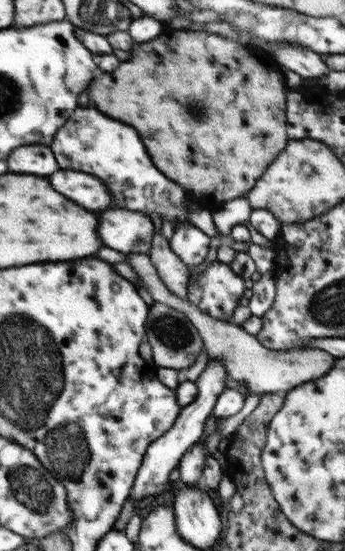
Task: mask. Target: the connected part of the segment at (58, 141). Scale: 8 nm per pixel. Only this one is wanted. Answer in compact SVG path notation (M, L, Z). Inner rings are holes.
M89 107L76 108L67 123L69 125L53 137L53 145L49 145L59 169L77 169L101 177L101 181L109 185L109 193L113 193L112 207L145 215L154 211L173 225L191 224L185 217L183 202L190 205L192 200L182 186L164 177L154 167L134 127L105 117L98 109Z

